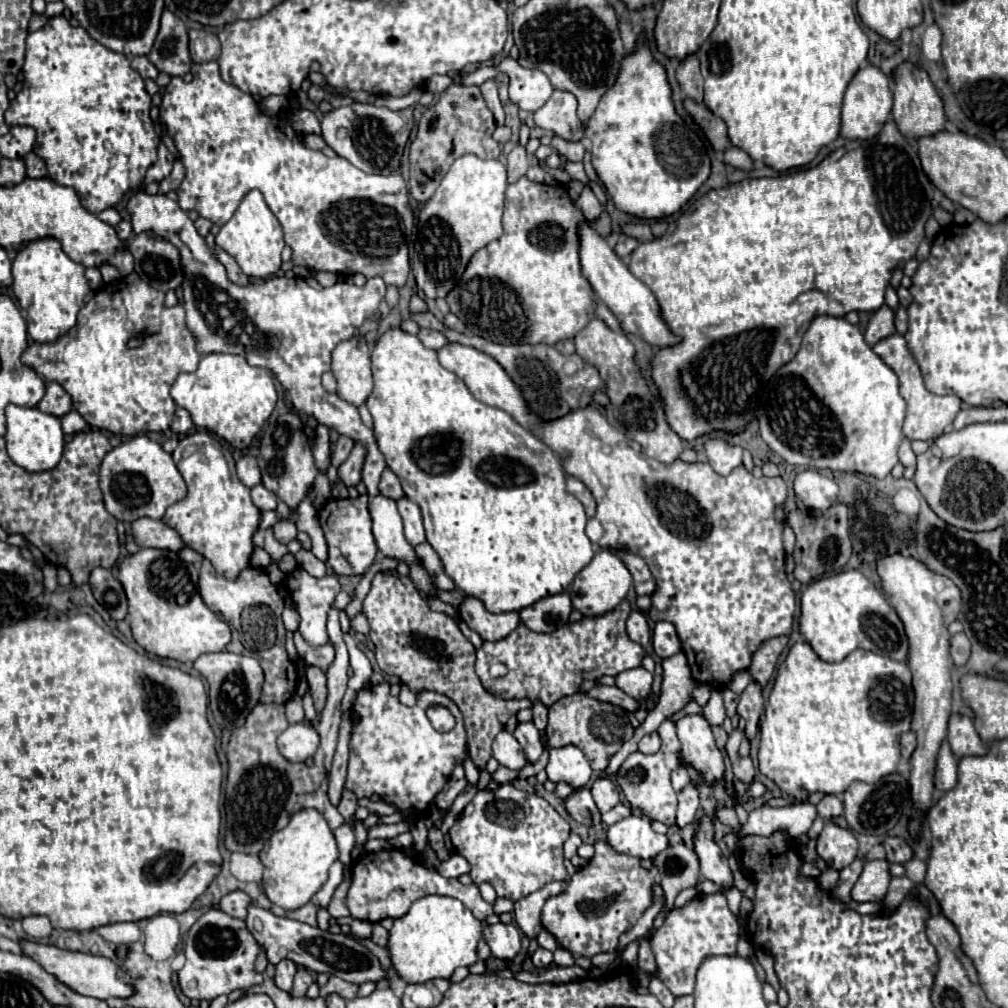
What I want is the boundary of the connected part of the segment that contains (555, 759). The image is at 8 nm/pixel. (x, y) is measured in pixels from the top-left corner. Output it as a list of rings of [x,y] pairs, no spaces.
[[[568,744],[564,748],[550,748],[550,760],[546,766],[548,780],[566,782],[572,788],[584,788],[592,778],[588,758],[580,748]]]

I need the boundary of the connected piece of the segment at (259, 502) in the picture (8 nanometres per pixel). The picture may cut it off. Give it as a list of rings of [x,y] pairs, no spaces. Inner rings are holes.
[[[258,484],[256,488],[252,488],[252,502],[264,512],[264,510],[276,510],[278,498],[274,492],[270,492],[262,484]]]

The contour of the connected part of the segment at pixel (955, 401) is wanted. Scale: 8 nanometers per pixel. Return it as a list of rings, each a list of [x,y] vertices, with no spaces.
[[[892,334],[890,338],[880,340],[872,350],[896,372],[896,376],[900,380],[900,394],[908,404],[908,412],[906,412],[906,420],[904,420],[904,436],[908,440],[926,440],[926,442],[938,438],[956,418],[962,400],[958,396],[936,396],[924,388],[922,374],[918,370],[918,364],[912,358],[908,346],[906,346],[904,336]]]

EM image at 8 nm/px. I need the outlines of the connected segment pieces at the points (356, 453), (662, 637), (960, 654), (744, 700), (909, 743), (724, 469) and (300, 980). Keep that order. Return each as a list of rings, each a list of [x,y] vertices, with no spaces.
[[[356,442],[350,456],[348,456],[348,460],[338,468],[338,476],[342,478],[342,482],[346,486],[356,486],[362,480],[364,458],[366,458],[366,448],[364,448],[364,444]]]
[[[656,622],[654,632],[652,632],[652,644],[654,644],[654,652],[666,660],[668,656],[672,656],[674,652],[680,652],[680,638],[676,636],[676,626],[668,624],[668,622]]]
[[[958,632],[950,638],[950,656],[954,664],[966,664],[970,656],[970,642],[964,636],[964,632]]]
[[[752,680],[746,690],[740,694],[738,702],[738,714],[746,720],[746,736],[752,740],[756,730],[758,730],[758,720],[764,710],[764,696],[762,696],[762,686]]]
[[[906,732],[906,734],[902,736],[900,748],[902,748],[902,760],[908,762],[910,756],[912,756],[912,752],[914,752],[914,748],[916,748],[916,736],[914,736],[914,732]]]
[[[710,440],[710,442],[706,442],[704,448],[706,448],[710,466],[722,476],[728,476],[728,472],[732,472],[734,468],[738,468],[742,464],[742,448],[740,446],[728,446],[722,440]]]
[[[298,968],[296,976],[294,976],[294,988],[292,988],[290,994],[292,994],[292,996],[304,996],[310,984],[312,984],[310,972],[308,972],[306,968]]]

